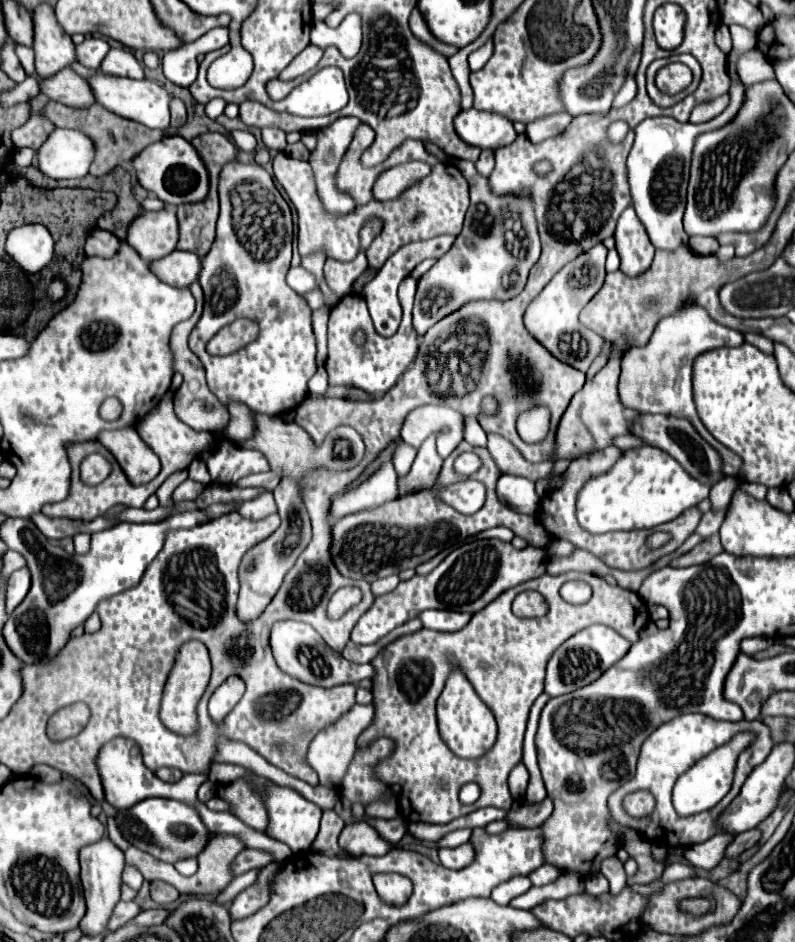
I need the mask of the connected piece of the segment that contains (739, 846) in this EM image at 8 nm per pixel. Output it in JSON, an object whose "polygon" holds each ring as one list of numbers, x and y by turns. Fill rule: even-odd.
{"polygon":[[752,828,752,830,748,830,748,832,738,834,736,840,728,846,726,856,728,856,728,858,736,858,736,856,740,856,744,850,752,848,754,844,758,844,760,838,762,838,762,830,758,830,758,828]]}

